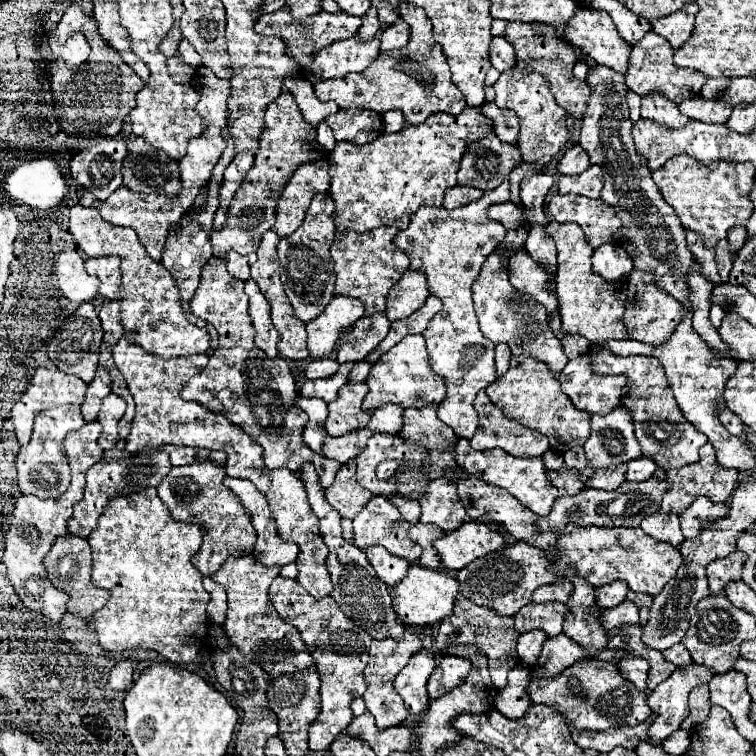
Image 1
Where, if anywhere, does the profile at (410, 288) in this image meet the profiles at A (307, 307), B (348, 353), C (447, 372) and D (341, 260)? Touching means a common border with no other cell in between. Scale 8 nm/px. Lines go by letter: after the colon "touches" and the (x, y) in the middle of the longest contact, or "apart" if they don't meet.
A: apart
B: touches (387, 317)
C: touches (425, 279)
D: touches (390, 288)

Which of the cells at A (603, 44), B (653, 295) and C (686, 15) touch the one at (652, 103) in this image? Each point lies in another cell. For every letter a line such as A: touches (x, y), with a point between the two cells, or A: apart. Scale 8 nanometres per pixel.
A: apart
B: apart
C: apart

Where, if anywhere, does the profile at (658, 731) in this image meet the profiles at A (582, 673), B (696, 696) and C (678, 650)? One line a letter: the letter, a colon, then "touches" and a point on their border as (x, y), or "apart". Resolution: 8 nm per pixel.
A: touches (647, 703)
B: touches (688, 701)
C: touches (684, 665)

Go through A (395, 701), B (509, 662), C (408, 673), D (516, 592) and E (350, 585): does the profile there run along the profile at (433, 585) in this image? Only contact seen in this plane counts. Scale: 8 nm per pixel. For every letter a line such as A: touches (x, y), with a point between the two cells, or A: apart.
A: touches (414, 626)
B: touches (449, 613)
C: apart
D: touches (459, 582)
E: touches (393, 608)

